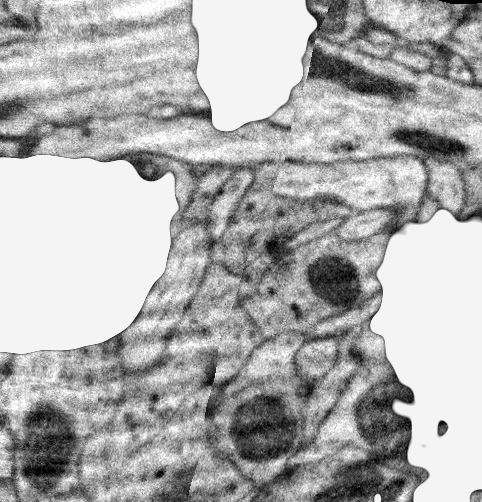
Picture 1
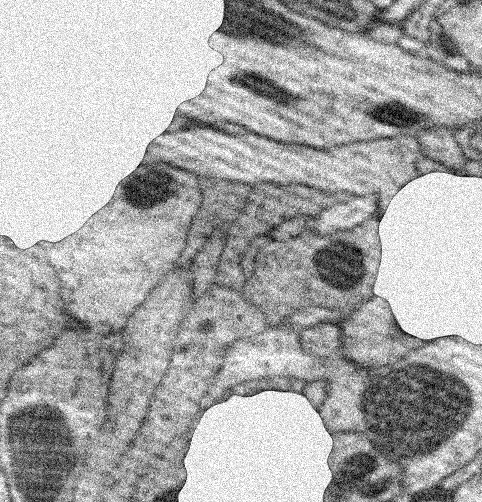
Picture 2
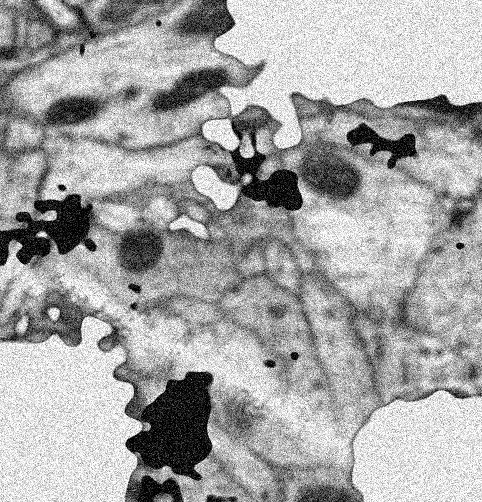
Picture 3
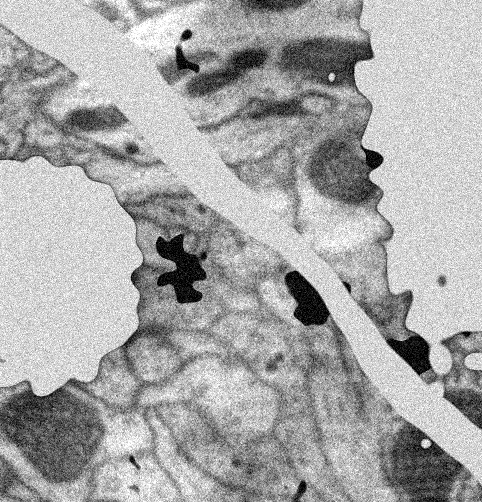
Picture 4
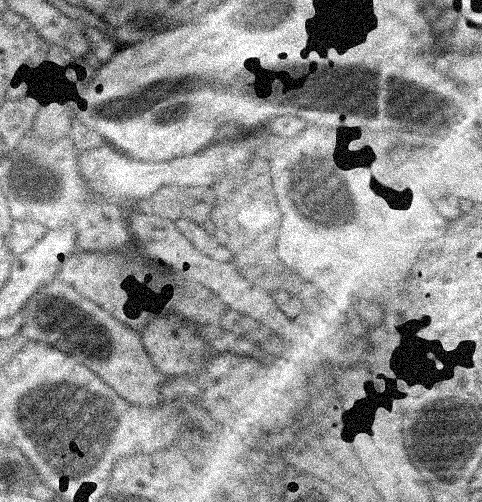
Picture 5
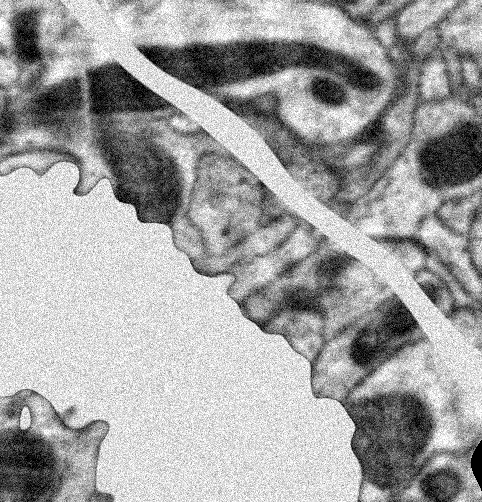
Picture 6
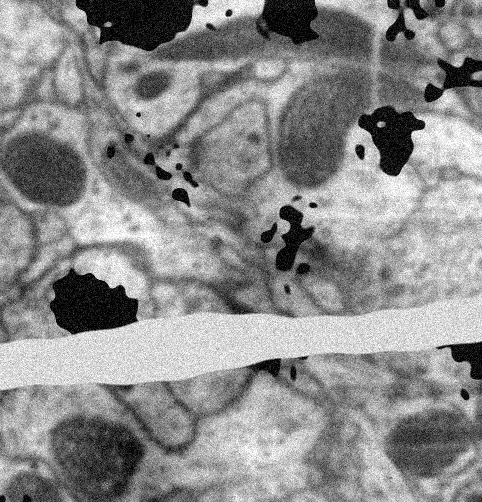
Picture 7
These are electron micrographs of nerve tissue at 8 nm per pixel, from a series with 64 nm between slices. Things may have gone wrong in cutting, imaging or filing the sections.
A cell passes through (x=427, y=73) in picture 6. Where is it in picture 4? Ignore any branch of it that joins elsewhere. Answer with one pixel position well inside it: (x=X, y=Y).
(x=43, y=134)

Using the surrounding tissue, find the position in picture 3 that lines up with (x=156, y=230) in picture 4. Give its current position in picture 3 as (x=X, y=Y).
(x=170, y=202)

